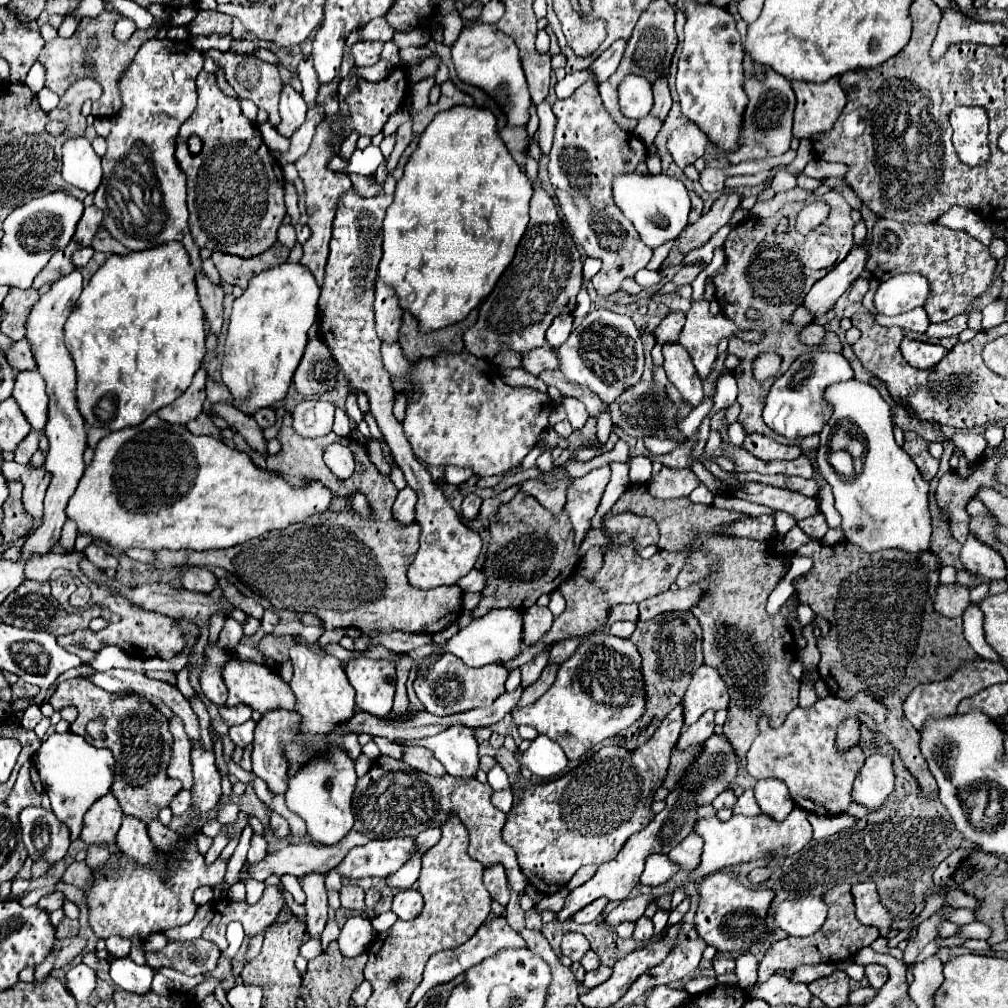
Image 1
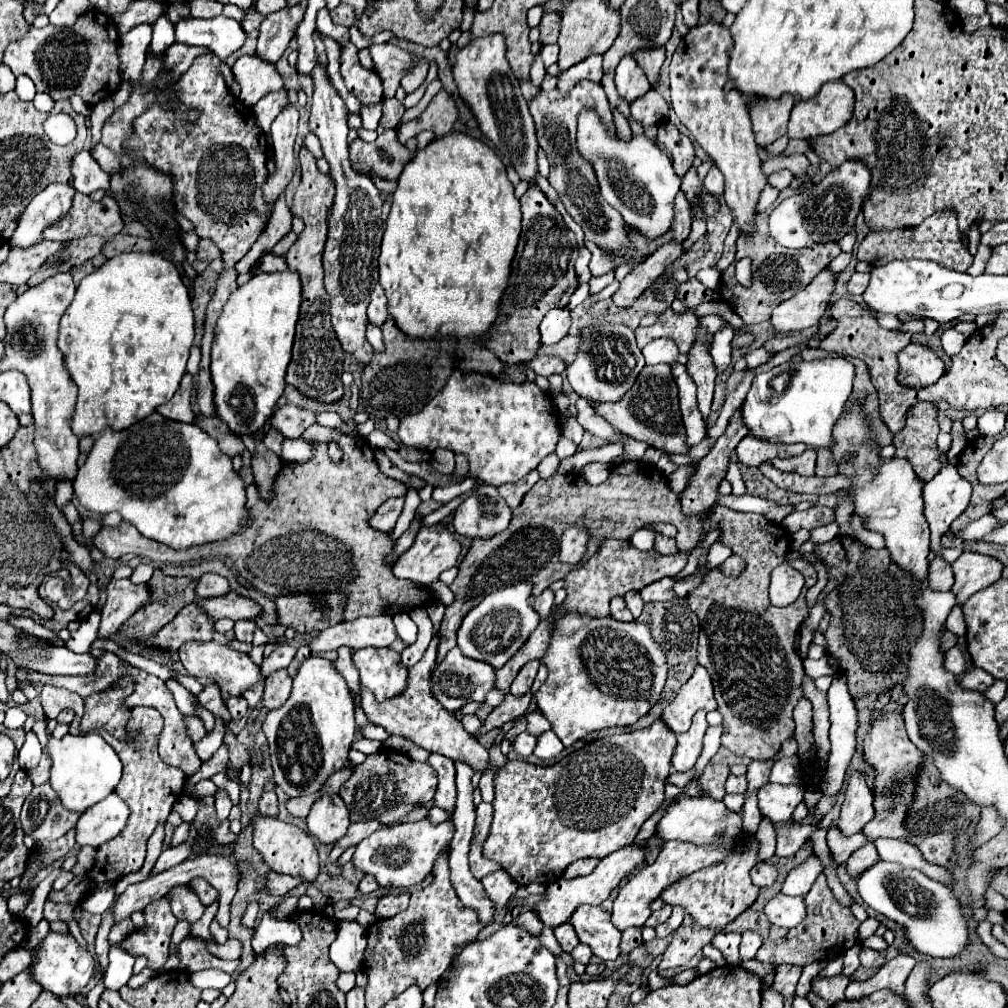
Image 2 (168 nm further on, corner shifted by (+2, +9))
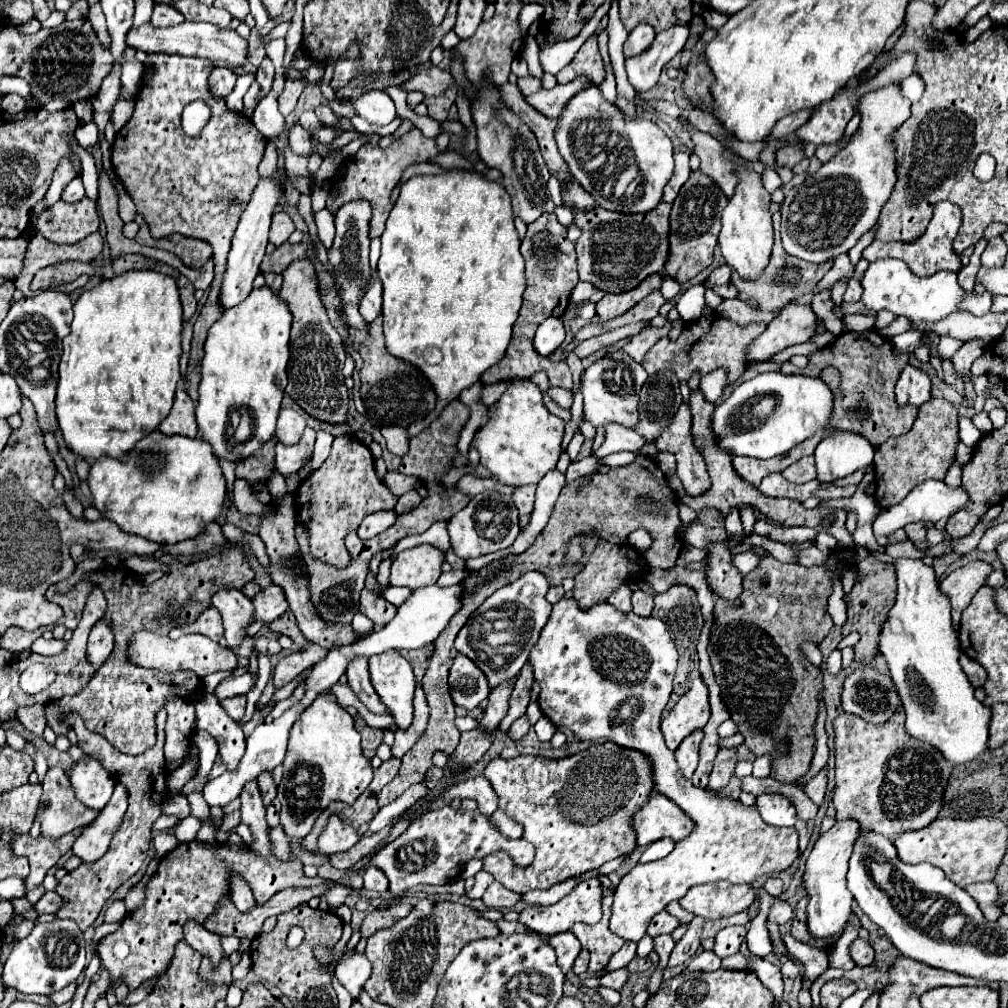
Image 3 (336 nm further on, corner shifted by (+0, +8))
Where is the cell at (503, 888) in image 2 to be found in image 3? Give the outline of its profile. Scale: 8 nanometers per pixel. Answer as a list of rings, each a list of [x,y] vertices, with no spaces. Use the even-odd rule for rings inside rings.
[[[494,882],[492,886],[488,886],[482,896],[482,902],[488,908],[512,908],[518,900],[520,900],[520,894],[504,888],[500,882]]]

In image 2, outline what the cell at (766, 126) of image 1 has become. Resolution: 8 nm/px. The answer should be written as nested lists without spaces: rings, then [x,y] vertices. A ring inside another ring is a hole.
[[[760,99],[750,105],[754,137],[760,147],[766,147],[780,139],[782,135],[786,135],[786,125],[792,107],[794,99],[778,99],[778,103]]]

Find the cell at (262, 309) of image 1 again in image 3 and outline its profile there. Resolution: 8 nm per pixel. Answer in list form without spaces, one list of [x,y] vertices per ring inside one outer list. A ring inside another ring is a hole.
[[[270,286],[254,288],[238,306],[224,310],[222,318],[216,320],[208,332],[202,358],[202,380],[200,380],[200,400],[196,406],[196,422],[202,438],[214,448],[214,454],[226,460],[242,460],[254,454],[266,440],[274,436],[276,418],[280,412],[280,402],[284,388],[288,384],[286,366],[290,358],[290,326],[292,312],[280,294]]]

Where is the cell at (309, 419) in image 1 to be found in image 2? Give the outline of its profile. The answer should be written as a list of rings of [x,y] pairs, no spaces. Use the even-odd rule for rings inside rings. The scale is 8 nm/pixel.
[[[284,405],[276,409],[270,425],[288,439],[298,439],[314,423],[314,413],[296,405]]]

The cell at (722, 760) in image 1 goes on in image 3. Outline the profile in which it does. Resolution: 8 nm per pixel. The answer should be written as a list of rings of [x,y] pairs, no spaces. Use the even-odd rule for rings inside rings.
[[[590,878],[590,880],[578,882],[570,894],[566,894],[560,902],[556,902],[552,906],[528,906],[528,908],[524,908],[520,912],[518,922],[522,922],[530,930],[536,930],[538,934],[554,936],[554,934],[570,930],[576,922],[596,924],[600,920],[600,916],[602,916],[600,900],[602,900],[602,884],[598,882],[598,878]]]

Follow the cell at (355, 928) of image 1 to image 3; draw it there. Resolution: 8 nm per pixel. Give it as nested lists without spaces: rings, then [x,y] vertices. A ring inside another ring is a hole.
[[[348,950],[342,960],[336,966],[336,978],[338,982],[352,994],[354,1000],[358,1000],[358,994],[364,986],[364,982],[370,978],[370,960],[366,958],[366,954],[354,950]]]

